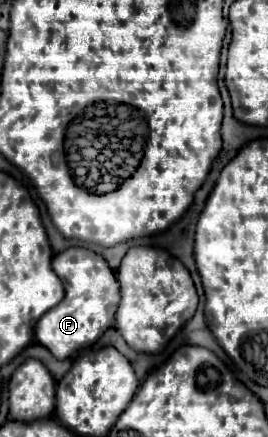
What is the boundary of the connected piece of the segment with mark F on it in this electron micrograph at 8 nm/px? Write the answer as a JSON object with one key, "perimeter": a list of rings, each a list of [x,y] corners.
{"perimeter":[[[69,247],[53,257],[53,271],[65,287],[63,301],[49,309],[35,325],[35,339],[57,359],[67,359],[75,351],[93,345],[109,327],[119,305],[119,283],[107,261],[83,247]]]}

